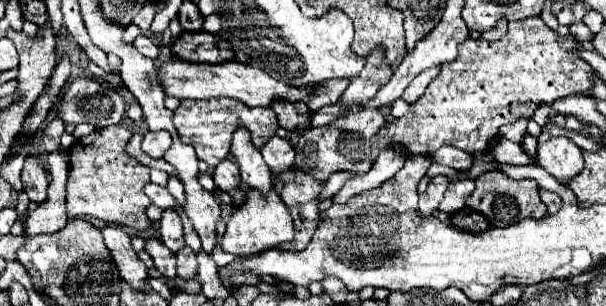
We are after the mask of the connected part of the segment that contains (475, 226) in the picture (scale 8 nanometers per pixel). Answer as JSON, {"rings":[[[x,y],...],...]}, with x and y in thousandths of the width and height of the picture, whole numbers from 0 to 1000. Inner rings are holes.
{"rings":[[[764,680],[761,693],[751,693],[744,712],[744,732],[754,745],[764,745],[771,758],[797,758],[807,745],[807,719],[777,680]]]}

